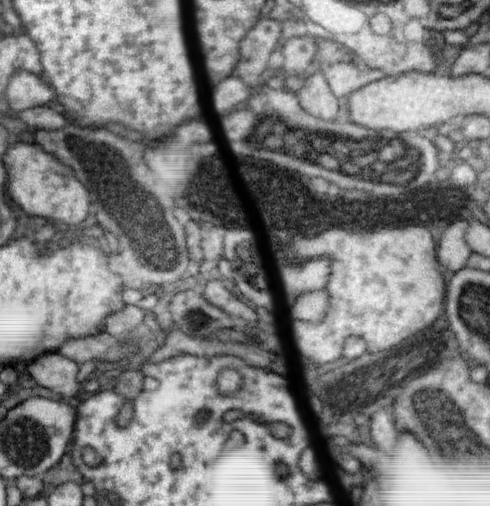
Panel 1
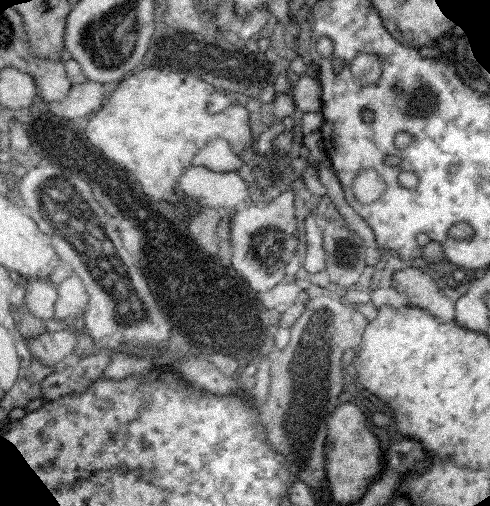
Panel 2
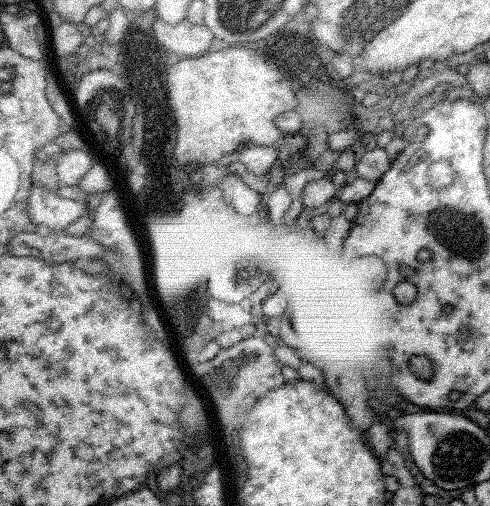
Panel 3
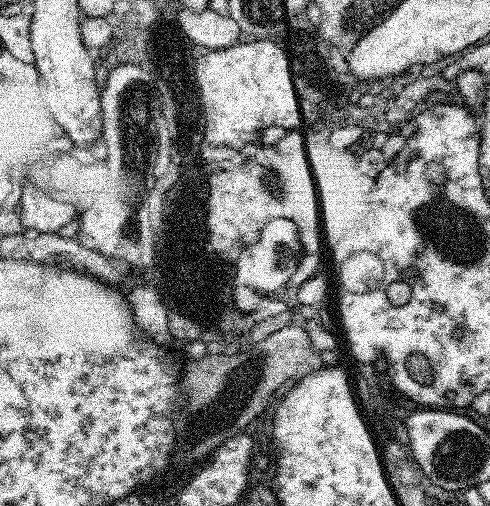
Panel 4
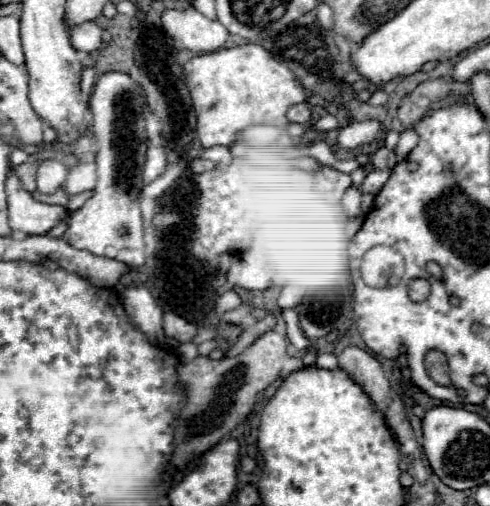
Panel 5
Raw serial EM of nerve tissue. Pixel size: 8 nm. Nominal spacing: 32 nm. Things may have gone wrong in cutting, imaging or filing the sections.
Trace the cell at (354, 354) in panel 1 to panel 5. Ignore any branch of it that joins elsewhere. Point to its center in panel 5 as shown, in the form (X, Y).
(301, 113)

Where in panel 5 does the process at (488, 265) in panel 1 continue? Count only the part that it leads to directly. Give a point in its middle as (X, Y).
(204, 3)

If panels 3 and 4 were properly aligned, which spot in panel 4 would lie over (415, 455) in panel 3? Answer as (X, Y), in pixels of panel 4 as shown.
(417, 453)

